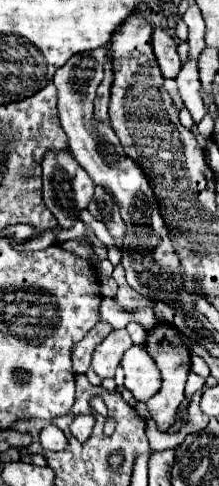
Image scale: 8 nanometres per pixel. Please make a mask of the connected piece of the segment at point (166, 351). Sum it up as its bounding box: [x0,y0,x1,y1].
[145,325,191,431]

